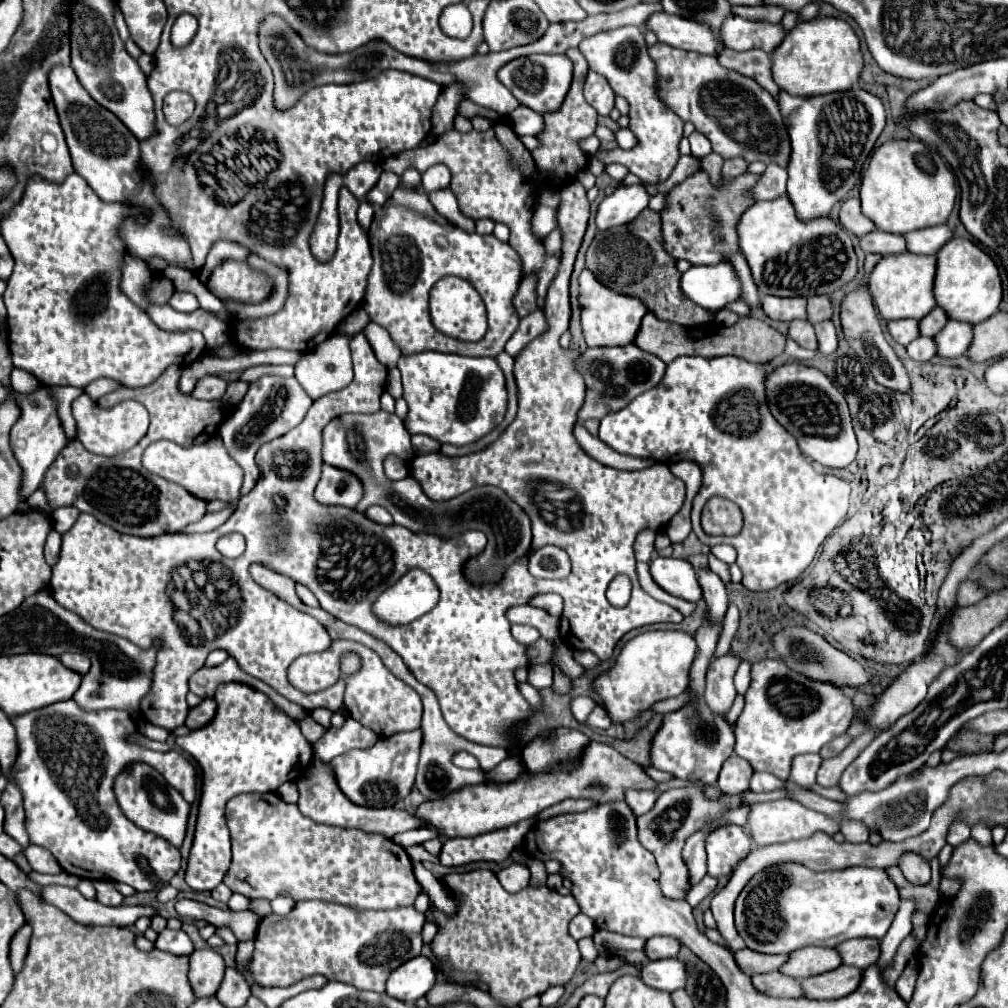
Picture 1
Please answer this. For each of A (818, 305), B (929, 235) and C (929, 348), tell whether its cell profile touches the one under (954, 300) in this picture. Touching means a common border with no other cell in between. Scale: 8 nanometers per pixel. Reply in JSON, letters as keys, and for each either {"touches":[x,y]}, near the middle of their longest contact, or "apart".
{"A":"apart","B":{"touches":[944,244]},"C":"apart"}

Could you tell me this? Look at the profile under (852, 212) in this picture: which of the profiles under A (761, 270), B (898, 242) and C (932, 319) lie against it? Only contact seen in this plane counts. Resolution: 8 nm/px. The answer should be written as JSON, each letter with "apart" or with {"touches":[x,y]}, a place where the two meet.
{"A":{"touches":[843,226]},"B":{"touches":[868,232]},"C":"apart"}

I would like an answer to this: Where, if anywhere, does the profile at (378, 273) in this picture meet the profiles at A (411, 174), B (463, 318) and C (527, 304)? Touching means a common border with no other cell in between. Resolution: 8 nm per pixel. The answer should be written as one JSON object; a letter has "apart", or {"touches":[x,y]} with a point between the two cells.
{"A":{"touches":[409,186]},"B":{"touches":[480,297]},"C":{"touches":[512,299]}}

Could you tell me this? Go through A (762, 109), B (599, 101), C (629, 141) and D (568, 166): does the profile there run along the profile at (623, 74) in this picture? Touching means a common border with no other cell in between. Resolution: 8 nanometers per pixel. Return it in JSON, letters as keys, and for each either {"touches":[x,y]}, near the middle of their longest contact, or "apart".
{"A":{"touches":[657,87]},"B":{"touches":[605,79]},"C":{"touches":[636,139]},"D":{"touches":[584,57]}}

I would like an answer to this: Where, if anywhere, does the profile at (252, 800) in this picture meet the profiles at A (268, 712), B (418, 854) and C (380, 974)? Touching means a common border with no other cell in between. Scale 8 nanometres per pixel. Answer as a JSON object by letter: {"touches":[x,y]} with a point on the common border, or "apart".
{"A":{"touches":[229,829]},"B":{"touches":[408,856]},"C":{"touches":[353,907]}}

